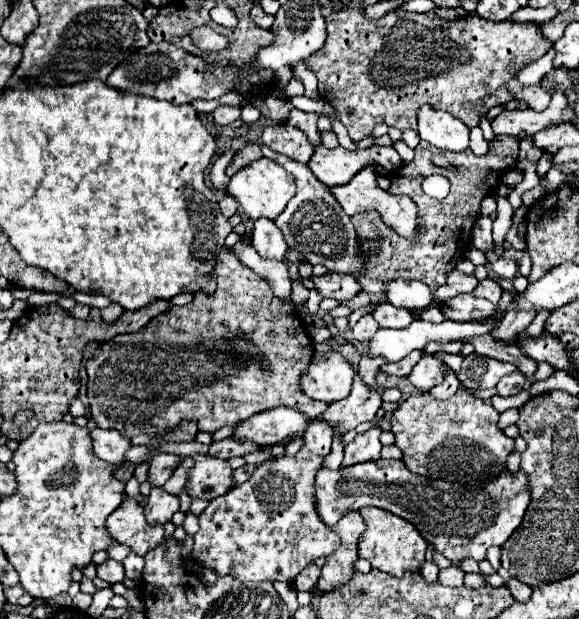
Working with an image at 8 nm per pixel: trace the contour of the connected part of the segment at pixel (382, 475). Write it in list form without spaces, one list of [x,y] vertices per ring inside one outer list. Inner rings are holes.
[[[368,461],[338,471],[322,467],[316,473],[316,511],[326,527],[334,527],[336,521],[350,509],[366,505],[382,507],[410,523],[422,533],[422,537],[434,545],[452,565],[460,565],[464,559],[482,561],[492,545],[504,545],[512,531],[520,525],[530,501],[528,479],[522,471],[516,477],[506,471],[492,483],[462,485],[432,481],[416,475],[404,467],[402,461]]]

